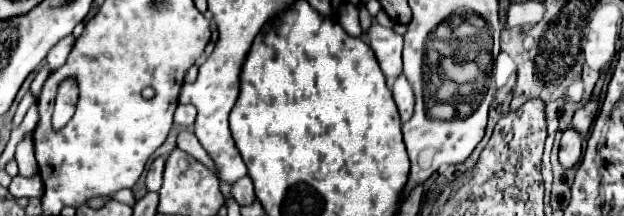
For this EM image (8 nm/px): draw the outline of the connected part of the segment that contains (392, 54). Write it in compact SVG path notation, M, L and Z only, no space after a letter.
M372 22L368 32L364 32L368 44L376 52L384 76L392 82L402 74L402 36L392 28L384 28L378 22Z

